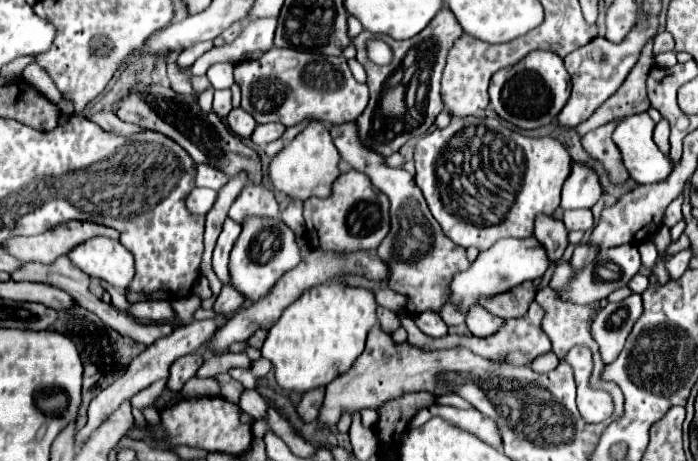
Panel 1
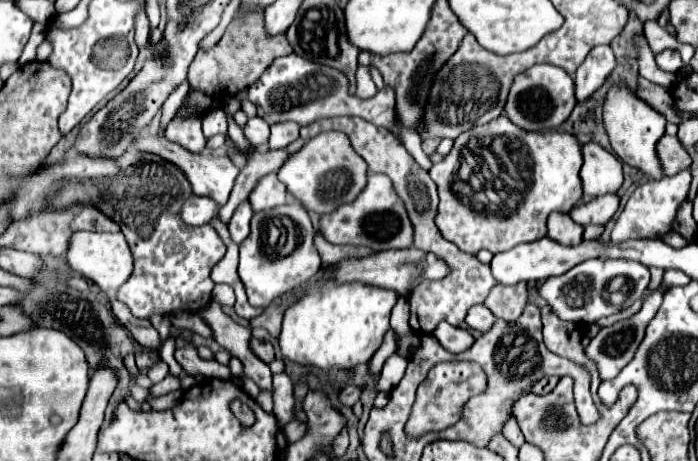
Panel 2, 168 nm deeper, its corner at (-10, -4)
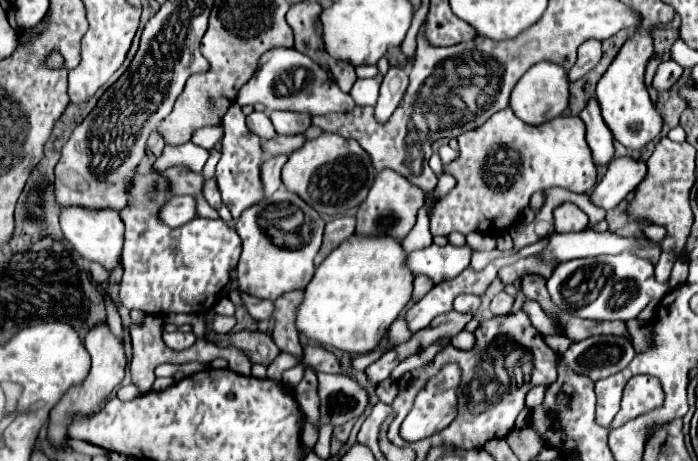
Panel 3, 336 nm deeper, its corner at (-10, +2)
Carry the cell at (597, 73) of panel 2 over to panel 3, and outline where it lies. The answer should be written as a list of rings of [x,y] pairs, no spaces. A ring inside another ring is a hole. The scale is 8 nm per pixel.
[[[586,40],[586,42],[580,46],[578,60],[576,60],[574,68],[568,72],[568,78],[570,78],[572,82],[574,82],[574,80],[580,80],[580,78],[586,76],[600,60],[602,60],[602,42],[600,42],[600,40]]]

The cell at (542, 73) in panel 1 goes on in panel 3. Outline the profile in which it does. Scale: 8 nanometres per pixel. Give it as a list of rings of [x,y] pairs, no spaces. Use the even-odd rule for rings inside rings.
[[[538,62],[514,86],[512,96],[510,96],[510,108],[522,122],[542,124],[546,120],[560,116],[568,108],[568,98],[570,98],[568,88],[570,88],[570,80],[568,80],[566,70],[560,64]]]

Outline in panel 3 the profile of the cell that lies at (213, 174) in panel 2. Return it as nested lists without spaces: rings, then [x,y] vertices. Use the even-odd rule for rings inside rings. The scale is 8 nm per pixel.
[[[208,178],[208,180],[204,180],[202,194],[204,194],[206,202],[208,202],[212,208],[220,210],[222,218],[228,218],[228,220],[230,220],[230,212],[224,208],[224,204],[222,204],[222,198],[220,198],[220,190],[218,190],[218,186],[216,186],[216,178]]]

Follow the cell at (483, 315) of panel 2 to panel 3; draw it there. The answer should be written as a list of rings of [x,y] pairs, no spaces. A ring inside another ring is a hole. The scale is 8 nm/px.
[[[458,296],[454,300],[454,310],[456,312],[470,312],[470,314],[476,314],[476,310],[480,308],[480,296]]]

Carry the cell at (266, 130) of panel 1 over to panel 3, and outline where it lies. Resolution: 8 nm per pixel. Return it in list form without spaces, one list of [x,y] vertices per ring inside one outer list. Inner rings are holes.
[[[272,112],[270,120],[272,120],[278,136],[302,134],[310,126],[310,116],[300,116],[294,112]]]

